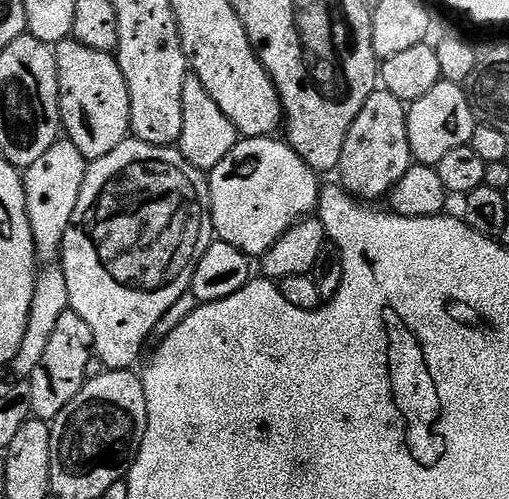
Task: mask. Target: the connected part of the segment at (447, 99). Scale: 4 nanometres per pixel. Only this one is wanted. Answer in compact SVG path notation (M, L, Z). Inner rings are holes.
M442 80L424 98L409 105L406 121L408 122L408 142L410 155L417 163L436 166L452 150L467 147L474 137L476 117L470 105L467 89L450 80Z

